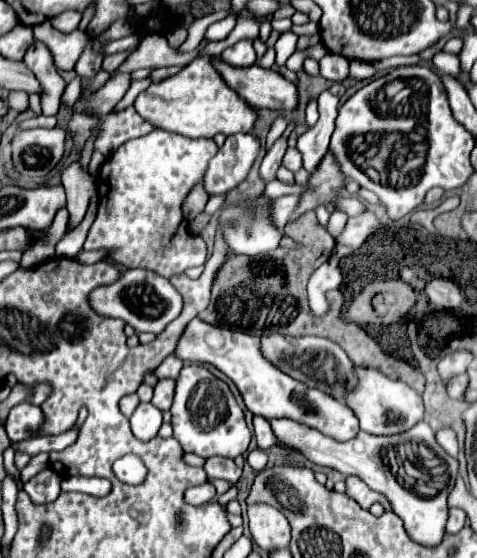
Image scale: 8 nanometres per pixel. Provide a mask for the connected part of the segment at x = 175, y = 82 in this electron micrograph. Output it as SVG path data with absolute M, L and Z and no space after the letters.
M209 56L193 60L175 76L151 84L135 98L135 110L155 128L177 132L189 138L213 138L219 132L225 136L251 132L257 118L253 108L243 98L237 98L233 90L229 90L219 72L213 68Z

